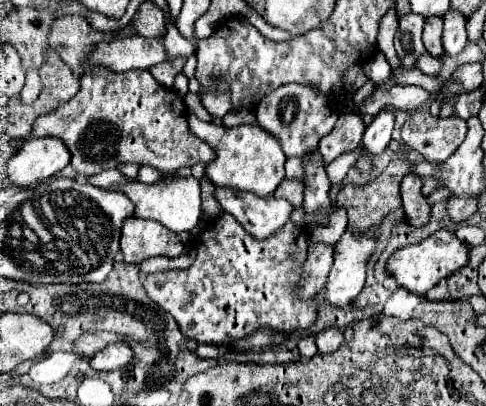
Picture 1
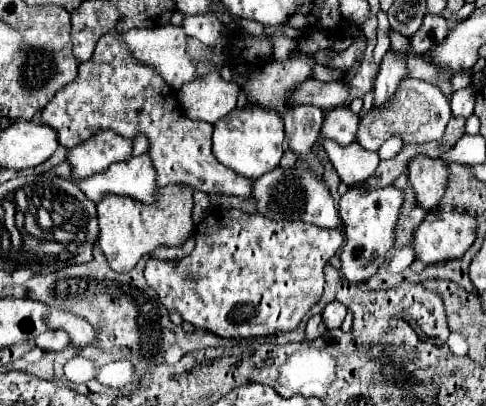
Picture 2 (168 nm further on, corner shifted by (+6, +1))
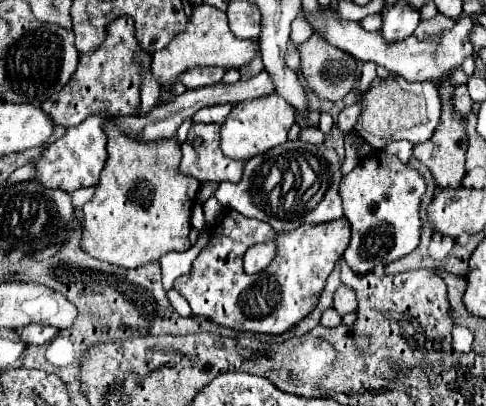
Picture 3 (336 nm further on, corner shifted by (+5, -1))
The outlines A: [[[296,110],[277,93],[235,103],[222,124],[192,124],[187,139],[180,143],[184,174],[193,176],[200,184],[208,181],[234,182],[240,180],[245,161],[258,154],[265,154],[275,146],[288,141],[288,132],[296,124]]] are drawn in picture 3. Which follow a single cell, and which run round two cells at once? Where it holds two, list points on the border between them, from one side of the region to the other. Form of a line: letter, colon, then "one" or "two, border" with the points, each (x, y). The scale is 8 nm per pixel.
A: two, border (222, 124), (219, 128), (220, 149), (229, 157), (238, 159), (243, 163)

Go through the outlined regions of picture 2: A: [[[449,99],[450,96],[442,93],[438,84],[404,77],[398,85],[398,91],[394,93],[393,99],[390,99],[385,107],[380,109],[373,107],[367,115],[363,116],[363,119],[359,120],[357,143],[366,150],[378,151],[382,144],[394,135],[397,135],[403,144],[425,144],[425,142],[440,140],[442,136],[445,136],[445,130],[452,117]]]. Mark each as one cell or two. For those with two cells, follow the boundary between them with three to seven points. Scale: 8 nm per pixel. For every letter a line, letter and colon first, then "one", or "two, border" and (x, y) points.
A: one

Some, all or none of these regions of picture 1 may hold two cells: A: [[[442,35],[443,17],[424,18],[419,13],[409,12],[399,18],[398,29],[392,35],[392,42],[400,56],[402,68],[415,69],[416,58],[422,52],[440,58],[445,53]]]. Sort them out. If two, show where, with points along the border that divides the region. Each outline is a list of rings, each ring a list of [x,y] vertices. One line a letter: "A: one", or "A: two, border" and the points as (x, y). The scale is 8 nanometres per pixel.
A: two, border (426, 18), (421, 35), (425, 51)

